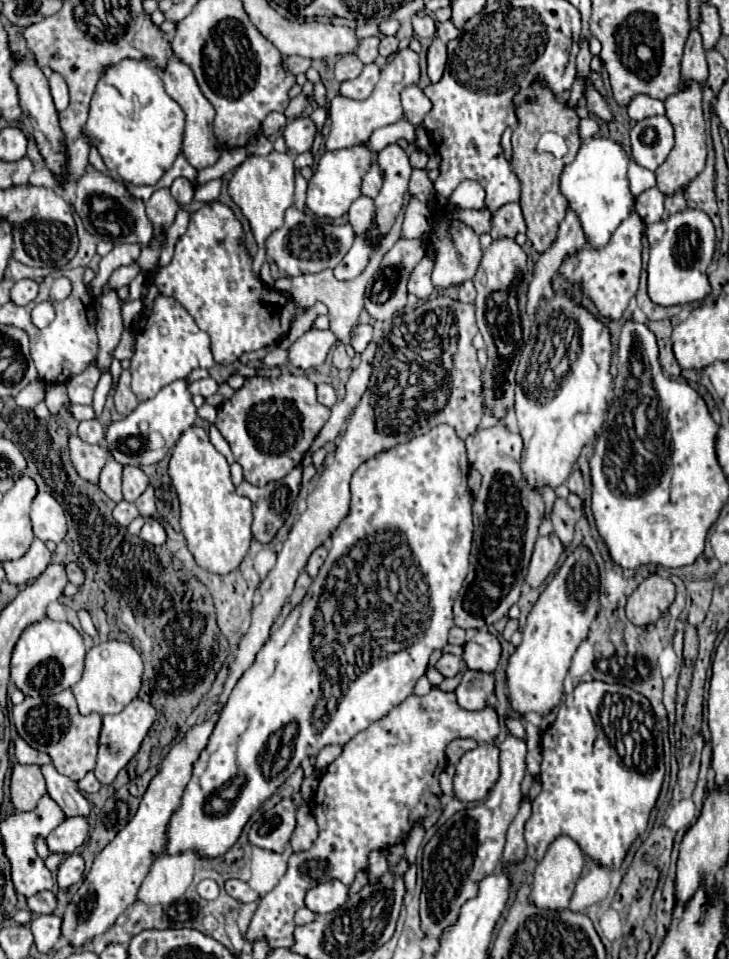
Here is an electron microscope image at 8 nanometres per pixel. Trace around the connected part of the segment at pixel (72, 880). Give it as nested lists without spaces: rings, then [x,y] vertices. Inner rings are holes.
[[[70,854],[66,856],[60,866],[58,866],[58,886],[60,888],[68,888],[72,884],[78,884],[82,880],[82,874],[84,874],[84,860],[80,854]]]

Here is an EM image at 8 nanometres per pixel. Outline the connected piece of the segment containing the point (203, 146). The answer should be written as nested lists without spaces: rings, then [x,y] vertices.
[[[172,54],[168,58],[168,64],[164,68],[164,76],[162,76],[162,82],[164,82],[164,88],[168,90],[168,94],[182,106],[184,114],[186,114],[186,130],[184,130],[184,146],[182,146],[182,152],[186,154],[188,162],[196,168],[196,170],[202,170],[210,164],[214,164],[218,158],[220,158],[220,148],[218,148],[218,142],[214,138],[212,132],[212,123],[214,120],[214,106],[204,98],[196,78],[194,78],[194,72],[192,68],[182,62],[176,54]]]

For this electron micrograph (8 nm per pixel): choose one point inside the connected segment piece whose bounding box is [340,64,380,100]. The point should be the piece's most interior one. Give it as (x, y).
(359, 88)

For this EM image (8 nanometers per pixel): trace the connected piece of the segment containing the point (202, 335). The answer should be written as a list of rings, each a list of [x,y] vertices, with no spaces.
[[[158,296],[152,306],[144,308],[144,314],[148,316],[138,324],[140,328],[134,334],[134,356],[130,358],[132,392],[138,402],[154,398],[166,384],[186,378],[194,368],[212,368],[216,364],[210,352],[208,334],[196,326],[194,318],[174,298]]]

